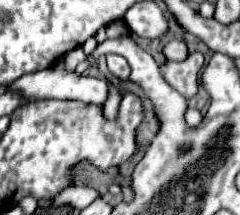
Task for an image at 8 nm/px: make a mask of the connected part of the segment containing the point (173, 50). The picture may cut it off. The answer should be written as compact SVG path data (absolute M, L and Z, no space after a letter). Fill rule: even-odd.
M176 39L170 41L170 43L166 43L166 47L164 47L164 55L166 55L166 59L176 59L176 61L186 59L186 55L188 55L186 43L176 41Z

